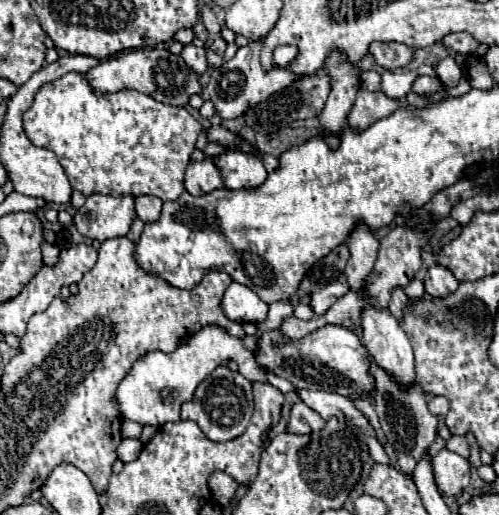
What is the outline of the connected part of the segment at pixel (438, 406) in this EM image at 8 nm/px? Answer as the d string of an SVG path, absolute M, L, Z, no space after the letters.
M431 397L427 407L433 415L445 415L449 411L449 401L445 401L445 397Z

